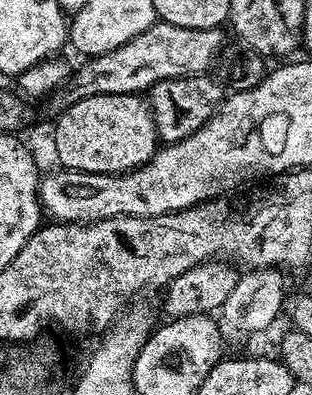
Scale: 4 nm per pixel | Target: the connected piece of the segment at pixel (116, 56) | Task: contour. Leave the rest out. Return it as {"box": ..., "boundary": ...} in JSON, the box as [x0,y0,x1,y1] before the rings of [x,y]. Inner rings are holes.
{"box":[48,21,227,113],"boundary":[[[155,21],[151,27],[144,29],[144,33],[140,33],[140,37],[132,37],[132,41],[124,41],[124,45],[103,55],[89,56],[83,62],[86,64],[79,71],[77,68],[63,87],[54,90],[54,94],[49,96],[48,104],[50,103],[54,113],[61,113],[76,105],[76,101],[84,101],[84,97],[112,93],[142,95],[149,92],[156,81],[207,74],[211,70],[209,67],[213,63],[215,66],[216,60],[227,46],[222,33],[222,27],[184,29],[180,25]]]}

